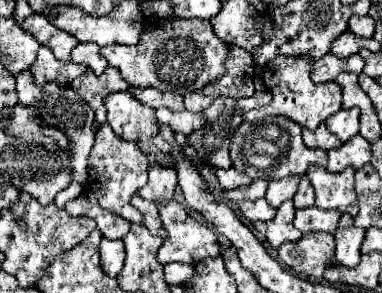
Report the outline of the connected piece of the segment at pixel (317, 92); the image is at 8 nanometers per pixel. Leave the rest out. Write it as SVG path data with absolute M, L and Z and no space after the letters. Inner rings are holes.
M277 56L265 68L261 70L261 78L265 88L273 94L271 104L251 110L243 116L245 122L261 120L265 116L285 116L299 126L305 126L309 130L315 130L321 122L325 122L329 116L333 116L337 110L341 110L341 88L337 82L325 82L325 84L313 84L311 82L311 64L303 58L293 56Z

